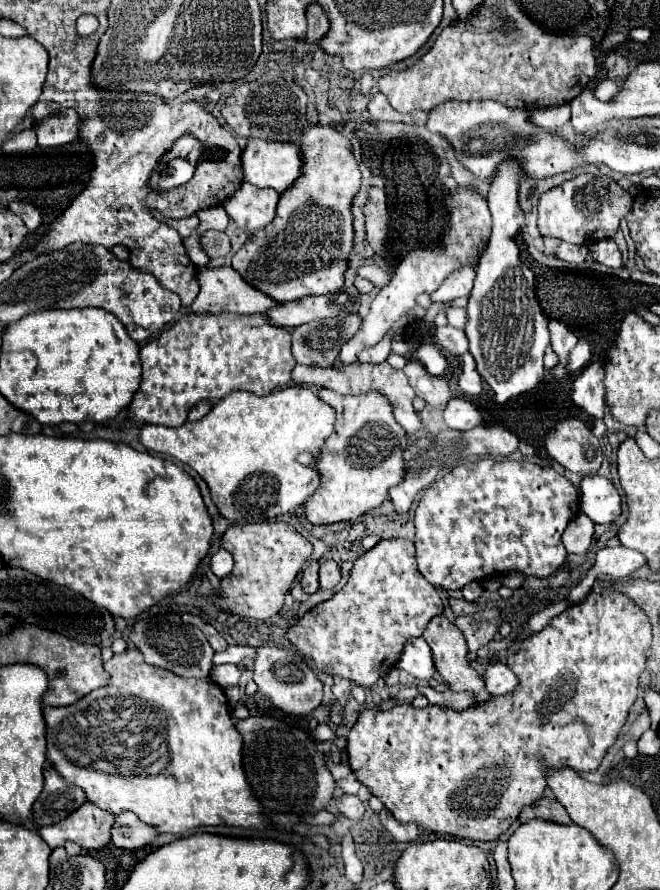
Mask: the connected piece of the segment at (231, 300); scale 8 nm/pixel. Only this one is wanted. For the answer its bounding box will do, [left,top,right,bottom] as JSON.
[192,266,280,314]

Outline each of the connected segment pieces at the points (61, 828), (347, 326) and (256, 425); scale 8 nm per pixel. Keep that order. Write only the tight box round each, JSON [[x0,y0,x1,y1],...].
[[40,804,114,850],[292,314,362,366],[140,386,336,522]]

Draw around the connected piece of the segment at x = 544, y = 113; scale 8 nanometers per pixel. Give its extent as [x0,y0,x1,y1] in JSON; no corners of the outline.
[528,102,572,132]

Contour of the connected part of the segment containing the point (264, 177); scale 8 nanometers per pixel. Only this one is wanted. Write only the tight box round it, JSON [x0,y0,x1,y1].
[242,138,300,192]

